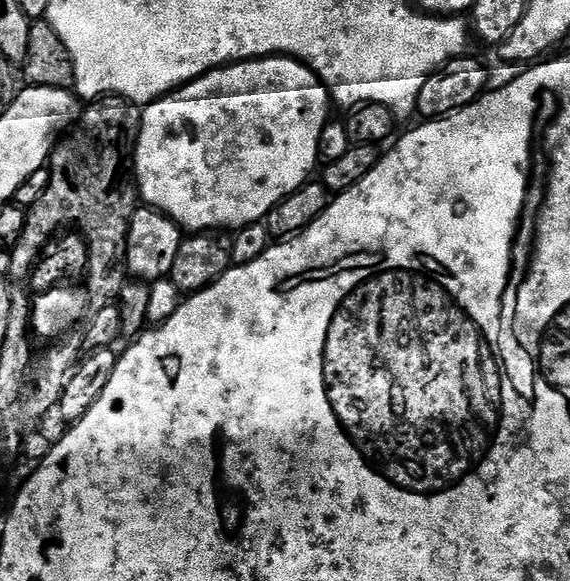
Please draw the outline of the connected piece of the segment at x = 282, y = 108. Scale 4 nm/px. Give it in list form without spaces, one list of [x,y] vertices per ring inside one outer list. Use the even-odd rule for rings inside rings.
[[[267,57],[217,67],[215,71],[209,71],[207,75],[192,80],[177,91],[145,104],[142,124],[138,130],[138,141],[134,145],[132,156],[132,167],[134,163],[134,171],[138,174],[137,194],[145,206],[153,207],[156,211],[163,211],[186,233],[218,233],[221,227],[237,229],[265,220],[270,210],[280,201],[284,201],[292,192],[301,189],[313,176],[310,174],[313,173],[314,166],[316,166],[315,171],[319,166],[320,133],[331,118],[330,107],[332,108],[332,100],[326,86],[318,80],[317,73],[310,67],[305,67],[299,59]]]

